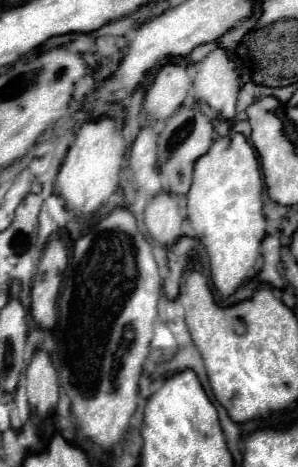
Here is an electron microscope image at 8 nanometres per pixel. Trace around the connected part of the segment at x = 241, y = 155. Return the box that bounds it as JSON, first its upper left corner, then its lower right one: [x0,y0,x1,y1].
[187,133,265,299]

